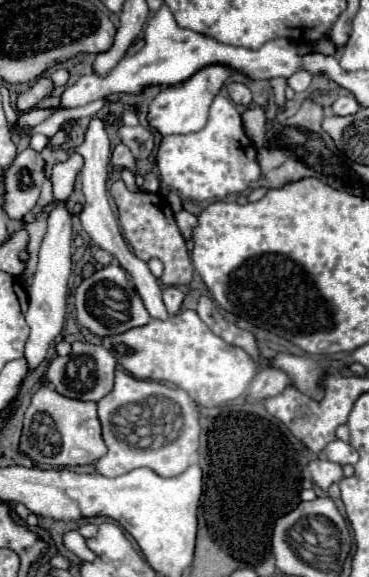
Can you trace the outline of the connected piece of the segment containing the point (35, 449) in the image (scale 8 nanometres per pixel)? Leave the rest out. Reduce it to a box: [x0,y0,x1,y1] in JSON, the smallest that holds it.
[20,386,106,466]

